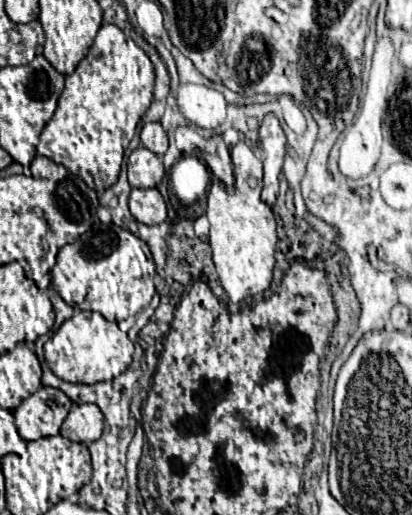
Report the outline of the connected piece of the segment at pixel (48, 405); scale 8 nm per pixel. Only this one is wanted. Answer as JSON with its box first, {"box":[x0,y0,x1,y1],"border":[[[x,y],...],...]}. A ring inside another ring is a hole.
{"box":[16,387,72,441],"border":[[[40,387],[34,395],[24,399],[16,409],[16,427],[24,441],[58,435],[72,401],[54,387]]]}

